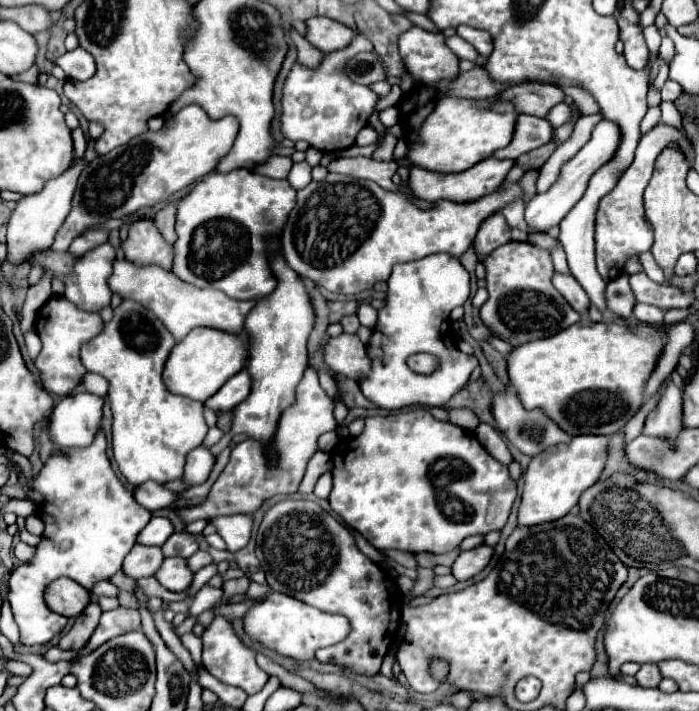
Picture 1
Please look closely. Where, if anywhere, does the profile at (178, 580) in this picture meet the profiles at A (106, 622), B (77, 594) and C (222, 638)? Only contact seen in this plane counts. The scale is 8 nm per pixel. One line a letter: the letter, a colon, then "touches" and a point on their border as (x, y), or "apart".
A: apart
B: apart
C: apart

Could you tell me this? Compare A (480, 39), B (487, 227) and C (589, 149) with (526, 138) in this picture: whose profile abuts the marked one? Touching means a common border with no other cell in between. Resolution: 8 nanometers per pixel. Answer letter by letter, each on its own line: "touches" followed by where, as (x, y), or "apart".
A: apart
B: apart
C: apart

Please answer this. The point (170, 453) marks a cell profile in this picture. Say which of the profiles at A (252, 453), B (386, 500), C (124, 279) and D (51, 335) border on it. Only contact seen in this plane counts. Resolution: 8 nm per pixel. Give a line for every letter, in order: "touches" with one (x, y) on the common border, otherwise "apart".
A: apart
B: apart
C: touches (155, 314)
D: touches (84, 342)

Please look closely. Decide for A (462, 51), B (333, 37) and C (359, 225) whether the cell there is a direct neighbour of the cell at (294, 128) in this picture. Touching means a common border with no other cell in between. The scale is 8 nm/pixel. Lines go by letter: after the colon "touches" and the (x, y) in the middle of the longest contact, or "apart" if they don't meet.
A: apart
B: touches (341, 47)
C: apart

